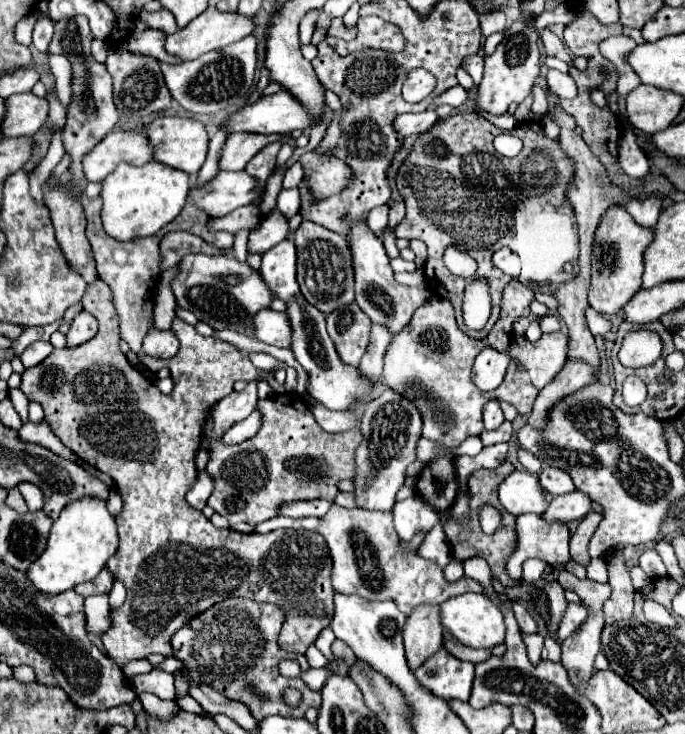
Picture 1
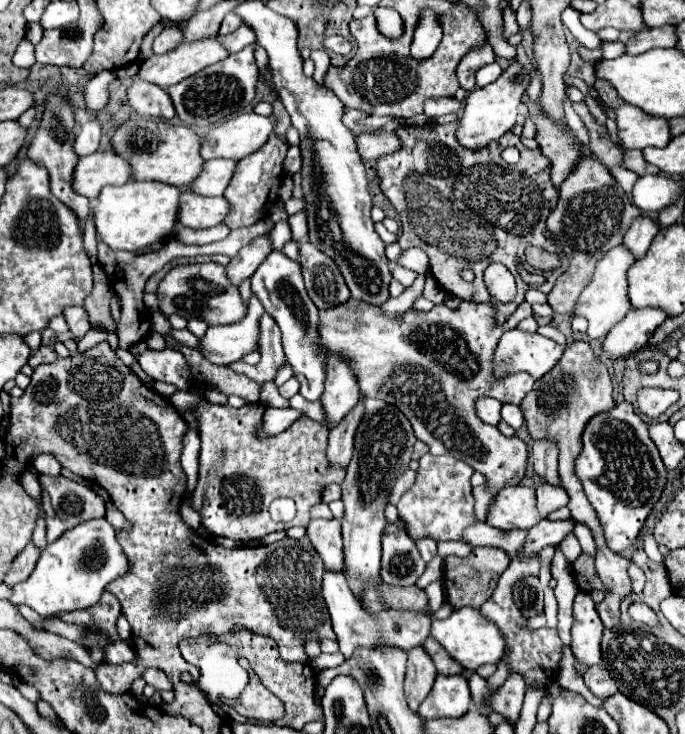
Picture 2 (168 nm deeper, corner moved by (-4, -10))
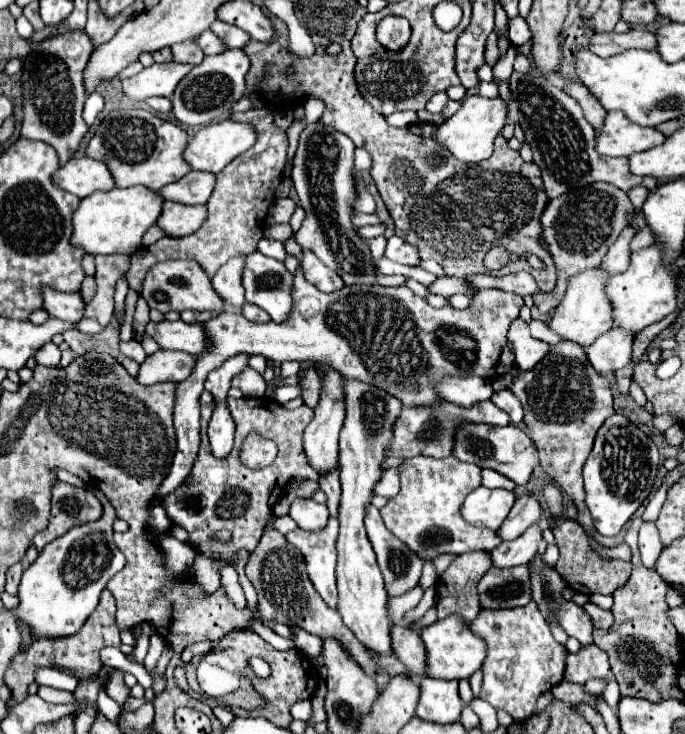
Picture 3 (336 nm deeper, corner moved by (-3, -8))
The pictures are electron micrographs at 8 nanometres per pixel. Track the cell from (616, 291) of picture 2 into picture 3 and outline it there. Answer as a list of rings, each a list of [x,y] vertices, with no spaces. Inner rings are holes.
[[[599,268],[573,274],[567,278],[567,290],[561,300],[561,304],[555,308],[553,318],[549,320],[549,328],[561,336],[561,340],[575,342],[583,348],[593,344],[603,332],[611,330],[611,304],[607,304],[607,294],[603,292],[607,276],[599,272]]]

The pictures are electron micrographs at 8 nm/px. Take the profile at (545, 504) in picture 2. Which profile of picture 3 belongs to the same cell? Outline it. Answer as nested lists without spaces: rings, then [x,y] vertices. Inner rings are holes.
[[[535,496],[517,498],[517,502],[513,504],[507,520],[497,530],[497,536],[501,540],[515,540],[517,536],[521,536],[521,532],[525,532],[529,526],[533,526],[539,520],[541,512],[543,510],[541,510],[539,500]]]

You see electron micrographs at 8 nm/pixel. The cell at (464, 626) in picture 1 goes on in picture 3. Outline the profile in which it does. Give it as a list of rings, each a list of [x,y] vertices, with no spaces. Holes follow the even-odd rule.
[[[447,616],[447,620],[437,620],[431,626],[421,630],[421,640],[425,644],[425,674],[431,678],[443,678],[443,680],[463,680],[469,678],[475,670],[481,668],[483,656],[485,656],[485,644],[483,640],[475,638],[459,616]]]

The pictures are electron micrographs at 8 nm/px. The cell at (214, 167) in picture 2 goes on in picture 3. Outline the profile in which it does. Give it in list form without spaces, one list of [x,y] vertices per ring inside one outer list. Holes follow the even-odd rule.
[[[187,172],[177,182],[171,182],[159,190],[163,200],[179,202],[179,204],[207,204],[211,196],[211,188],[215,186],[215,176],[209,172]]]

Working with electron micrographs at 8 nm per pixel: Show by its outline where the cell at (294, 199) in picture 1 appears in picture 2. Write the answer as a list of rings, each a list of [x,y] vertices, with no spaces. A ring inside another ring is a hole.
[[[280,220],[278,224],[274,224],[274,228],[272,228],[272,232],[270,232],[270,238],[272,238],[272,242],[274,242],[274,250],[282,250],[282,246],[292,238],[288,220]]]

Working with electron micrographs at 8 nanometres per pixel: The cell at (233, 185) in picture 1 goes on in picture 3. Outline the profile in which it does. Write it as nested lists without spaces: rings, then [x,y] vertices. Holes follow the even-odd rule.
[[[163,204],[163,212],[157,218],[157,226],[165,232],[165,236],[181,238],[195,232],[203,224],[203,216],[207,216],[205,206],[183,206],[183,204]]]

